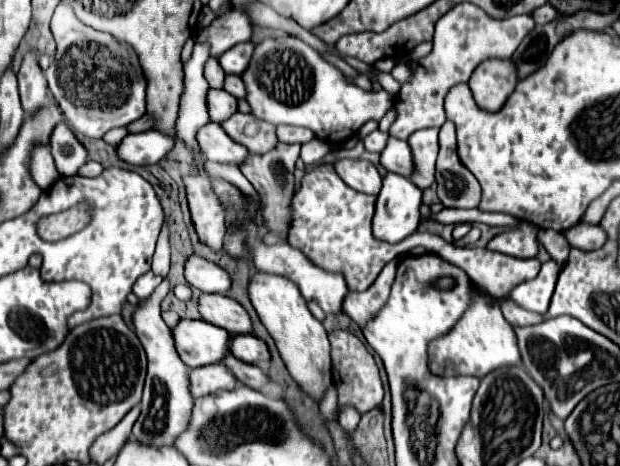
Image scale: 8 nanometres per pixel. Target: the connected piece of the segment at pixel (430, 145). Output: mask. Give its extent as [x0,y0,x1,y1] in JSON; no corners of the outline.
[408,128,439,188]

